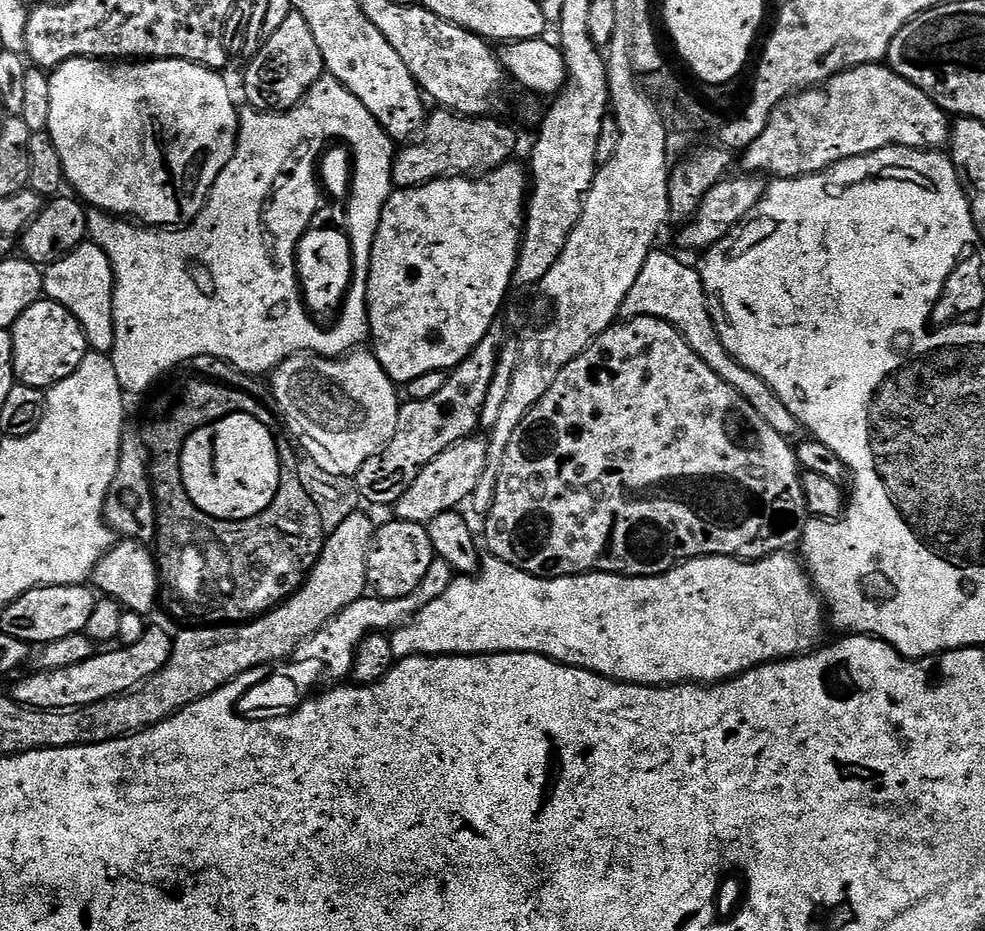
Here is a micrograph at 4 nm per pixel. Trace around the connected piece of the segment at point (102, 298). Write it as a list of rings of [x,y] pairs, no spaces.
[[[85,242],[58,262],[47,265],[44,273],[44,296],[58,302],[78,318],[93,352],[111,353],[116,341],[114,306],[112,305],[112,267],[108,256],[97,244]]]

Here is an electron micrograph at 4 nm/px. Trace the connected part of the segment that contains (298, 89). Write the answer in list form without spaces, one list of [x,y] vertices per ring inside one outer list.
[[[295,10],[247,63],[248,69],[244,72],[246,104],[260,112],[289,112],[291,108],[297,108],[306,93],[312,91],[314,82],[318,82],[326,72],[322,50],[318,50],[318,42],[314,42],[306,18]]]

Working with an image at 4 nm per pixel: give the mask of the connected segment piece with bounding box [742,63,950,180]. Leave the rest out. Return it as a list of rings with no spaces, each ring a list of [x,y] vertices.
[[[863,64],[848,68],[831,76],[827,84],[796,93],[787,102],[779,104],[766,130],[748,148],[743,149],[743,171],[748,174],[767,174],[772,178],[792,180],[796,176],[812,176],[826,170],[831,164],[865,156],[883,148],[927,148],[940,150],[950,140],[950,116],[943,112],[934,101],[918,86],[902,78],[893,70],[879,64]]]

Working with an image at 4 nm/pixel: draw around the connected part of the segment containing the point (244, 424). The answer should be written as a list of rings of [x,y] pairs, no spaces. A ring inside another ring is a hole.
[[[239,412],[223,416],[218,422],[190,434],[182,450],[181,468],[184,496],[193,508],[202,510],[205,517],[212,520],[248,520],[259,512],[266,511],[278,490],[280,459],[276,449],[276,437],[273,429],[267,428],[250,414]]]

